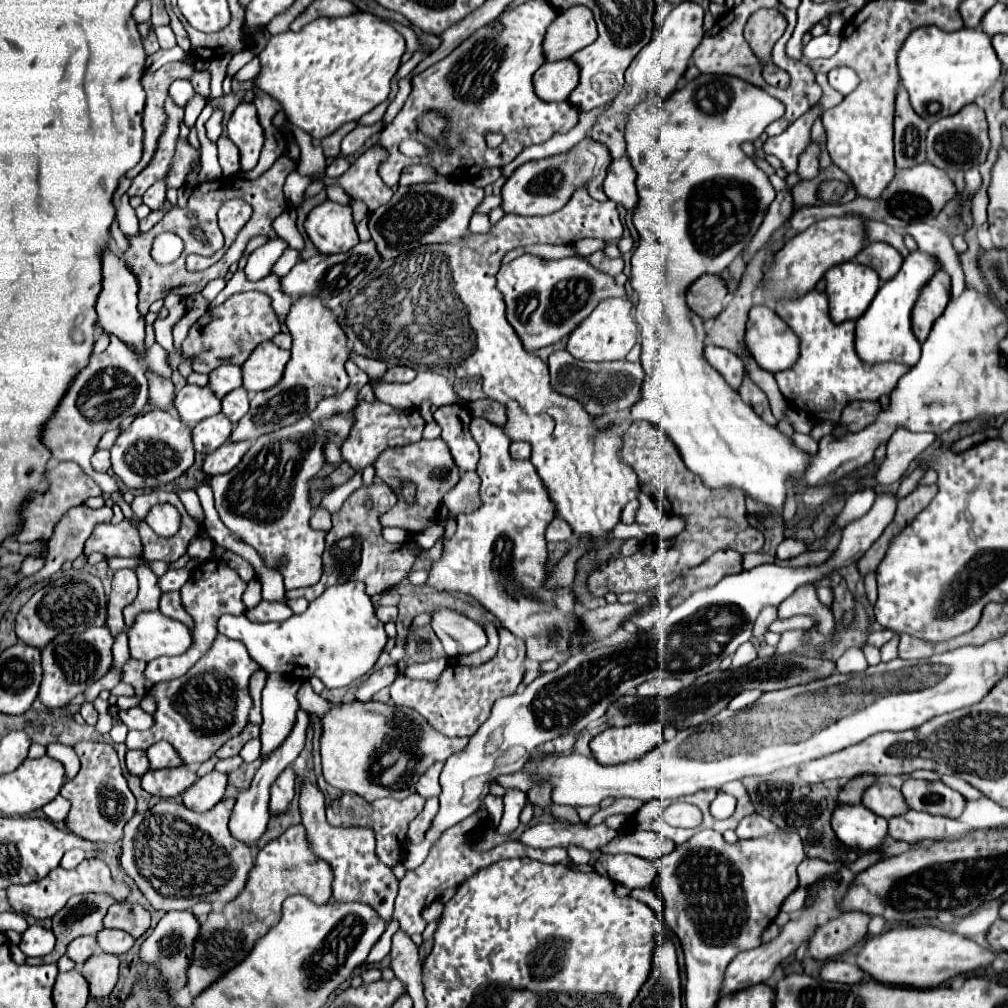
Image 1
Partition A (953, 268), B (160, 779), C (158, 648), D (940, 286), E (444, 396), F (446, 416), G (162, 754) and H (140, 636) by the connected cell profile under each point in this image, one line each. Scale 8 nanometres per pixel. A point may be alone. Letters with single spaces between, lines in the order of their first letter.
A
B
C H
D
E
F
G

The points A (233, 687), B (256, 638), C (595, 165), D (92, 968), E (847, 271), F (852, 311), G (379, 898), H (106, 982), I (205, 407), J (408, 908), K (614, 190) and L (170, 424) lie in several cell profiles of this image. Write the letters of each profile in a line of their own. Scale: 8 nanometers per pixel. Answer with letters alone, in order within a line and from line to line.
A
B
C
D H
E F
G
I
J
K
L

